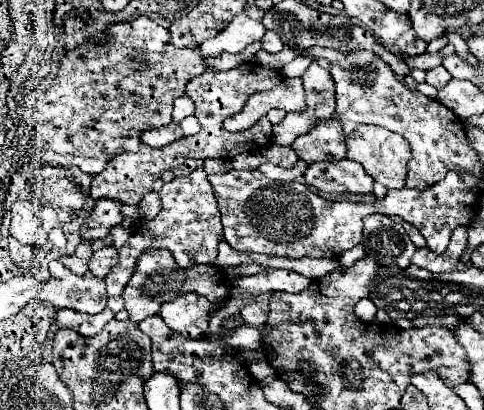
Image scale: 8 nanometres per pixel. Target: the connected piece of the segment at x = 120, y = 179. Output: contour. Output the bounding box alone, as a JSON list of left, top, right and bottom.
[90,63,282,205]

